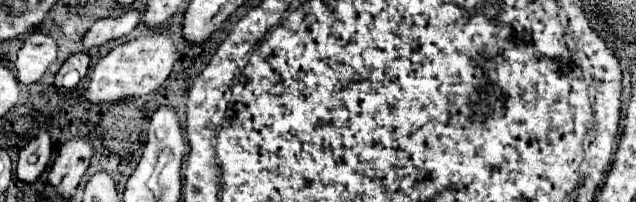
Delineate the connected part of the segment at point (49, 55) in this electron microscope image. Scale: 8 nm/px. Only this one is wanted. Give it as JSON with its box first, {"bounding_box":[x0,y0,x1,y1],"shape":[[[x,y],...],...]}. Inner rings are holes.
{"bounding_box":[16,33,58,85],"shape":[[[32,33],[26,37],[16,59],[16,77],[22,85],[30,85],[42,79],[48,67],[56,61],[58,45],[50,35]]]}

